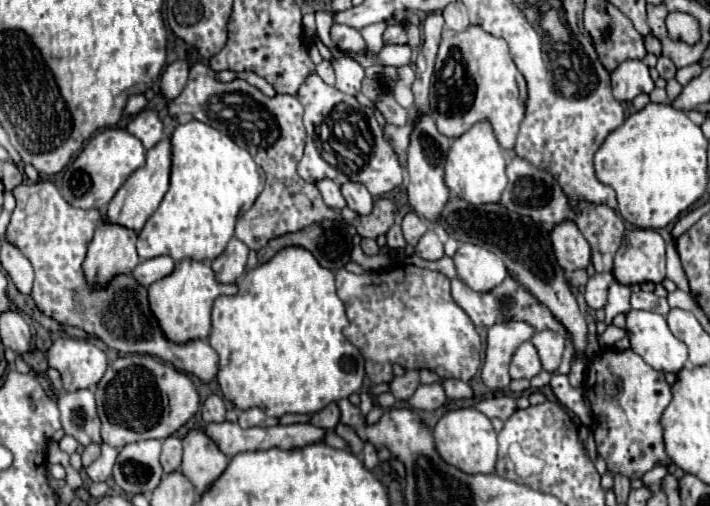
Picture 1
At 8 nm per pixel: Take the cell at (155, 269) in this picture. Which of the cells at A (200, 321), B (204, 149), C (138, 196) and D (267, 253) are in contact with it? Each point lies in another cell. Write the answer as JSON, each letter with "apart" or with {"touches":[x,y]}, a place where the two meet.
{"A":{"touches":[164,276]},"B":{"touches":[159,255]},"C":"apart","D":"apart"}

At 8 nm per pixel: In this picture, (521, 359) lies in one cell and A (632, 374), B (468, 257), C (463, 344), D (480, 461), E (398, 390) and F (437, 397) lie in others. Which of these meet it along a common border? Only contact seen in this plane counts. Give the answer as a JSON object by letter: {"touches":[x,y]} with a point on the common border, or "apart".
{"A":"apart","B":"apart","C":"apart","D":"apart","E":"apart","F":"apart"}

